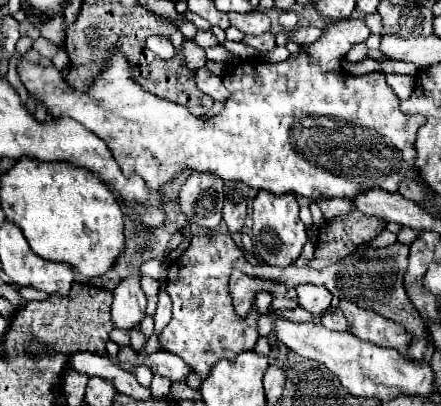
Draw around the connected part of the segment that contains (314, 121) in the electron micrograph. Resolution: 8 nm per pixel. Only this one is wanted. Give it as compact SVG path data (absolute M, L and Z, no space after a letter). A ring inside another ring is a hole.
M346 18L346 20L338 20L338 22L330 22L324 30L322 30L322 36L314 42L314 44L306 44L300 48L298 54L292 54L288 60L280 62L280 64L272 64L272 62L238 62L238 64L230 64L226 70L222 80L224 80L224 86L226 88L240 88L240 90L234 90L232 96L226 100L224 104L224 110L218 114L218 116L212 116L212 118L204 118L204 120L194 120L194 116L180 104L174 104L174 102L168 102L168 100L162 100L150 92L146 92L144 88L140 88L134 80L132 80L132 72L130 72L130 66L126 62L126 58L122 54L118 54L116 50L112 52L112 58L106 66L106 70L96 76L94 84L84 90L84 92L76 92L72 88L68 88L68 84L62 80L62 74L52 66L52 62L44 56L40 56L36 50L30 50L26 56L20 58L18 62L18 74L20 74L20 80L24 82L24 86L28 88L28 92L36 98L36 100L44 100L46 108L48 108L48 114L52 116L70 116L74 120L78 120L80 124L84 124L88 130L94 130L102 140L106 140L110 144L110 150L114 152L114 158L118 160L122 172L126 172L126 176L130 176L132 172L140 174L148 188L160 188L164 182L172 180L180 170L184 168L192 168L192 170L198 170L198 172L216 172L220 178L224 180L242 180L246 182L248 186L252 188L258 188L258 190L268 190L272 194L296 194L296 196L306 196L306 198L312 198L312 200L318 200L318 198L350 198L354 200L356 194L360 192L366 192L370 188L382 188L386 192L398 192L398 186L404 178L408 180L418 180L420 178L420 172L418 172L418 166L416 166L416 148L414 148L414 142L416 142L416 132L418 128L424 124L424 116L422 114L404 114L400 110L400 98L396 96L396 92L388 86L384 74L364 74L364 76L354 76L354 74L348 74L344 70L340 70L340 51L348 51L352 44L358 44L364 42L366 38L370 36L370 30L368 26L362 22L362 20L354 20L354 18Z

